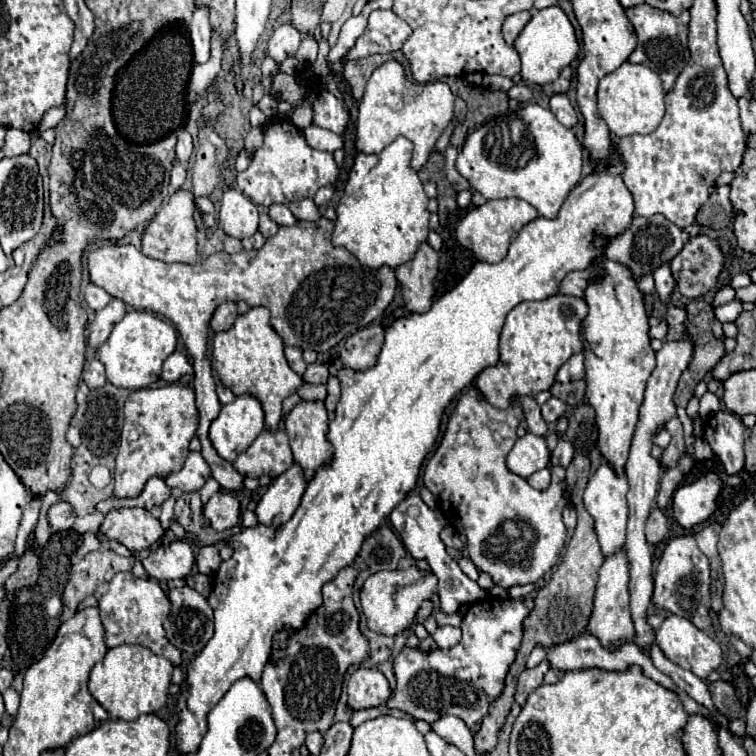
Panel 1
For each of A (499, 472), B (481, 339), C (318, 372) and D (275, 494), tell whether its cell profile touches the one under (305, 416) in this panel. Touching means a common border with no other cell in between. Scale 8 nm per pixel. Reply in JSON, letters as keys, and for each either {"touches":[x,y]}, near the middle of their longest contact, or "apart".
{"A":"apart","B":{"touches":[332,453]},"C":"apart","D":{"touches":[302,471]}}

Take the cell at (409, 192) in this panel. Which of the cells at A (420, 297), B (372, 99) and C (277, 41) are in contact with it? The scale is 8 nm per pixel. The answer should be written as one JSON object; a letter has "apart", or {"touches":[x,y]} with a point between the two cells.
{"A":{"touches":[411,257]},"B":{"touches":[389,143]},"C":"apart"}

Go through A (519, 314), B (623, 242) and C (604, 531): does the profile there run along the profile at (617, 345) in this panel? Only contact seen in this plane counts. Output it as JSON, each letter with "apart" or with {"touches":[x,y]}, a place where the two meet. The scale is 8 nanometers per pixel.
{"A":{"touches":[581,323]},"B":{"touches":[620,264]},"C":{"touches":[613,469]}}

